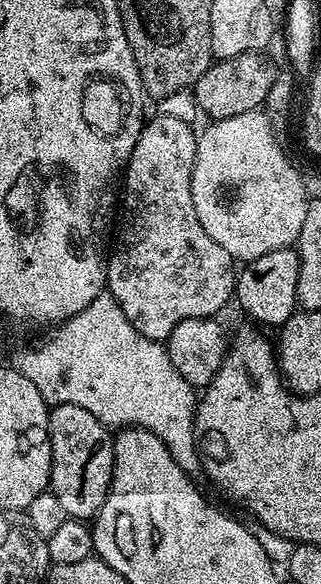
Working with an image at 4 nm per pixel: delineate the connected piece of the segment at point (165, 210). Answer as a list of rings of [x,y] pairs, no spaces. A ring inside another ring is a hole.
[[[155,113],[154,119],[147,121],[142,127],[140,136],[136,140],[136,148],[132,148],[132,156],[126,162],[124,171],[124,190],[126,186],[126,199],[120,202],[120,218],[122,214],[122,231],[118,234],[118,243],[113,243],[106,263],[106,290],[120,304],[124,316],[128,316],[130,323],[144,336],[148,336],[154,342],[165,343],[166,338],[180,324],[180,320],[192,320],[193,318],[213,318],[226,306],[226,301],[233,299],[236,294],[236,262],[231,258],[208,232],[204,232],[204,224],[200,224],[200,216],[196,216],[196,204],[192,204],[192,168],[196,160],[196,148],[198,147],[198,134],[195,127],[184,120],[176,120],[176,116],[164,116]]]

